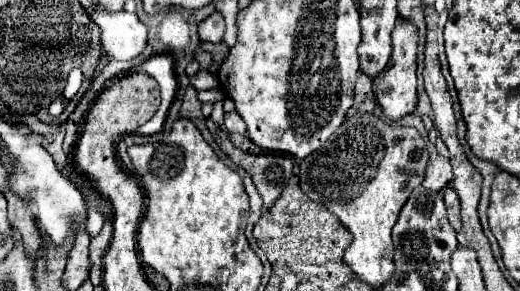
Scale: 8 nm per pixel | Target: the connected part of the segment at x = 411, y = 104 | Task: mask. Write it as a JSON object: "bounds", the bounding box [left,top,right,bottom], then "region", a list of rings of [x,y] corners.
{"bounds":[373,20,417,120],"region":[[[397,20],[397,26],[391,34],[393,38],[393,54],[387,64],[387,68],[373,80],[373,92],[377,96],[377,102],[383,110],[383,114],[389,120],[399,120],[407,114],[411,114],[417,106],[417,28],[409,20]]]}

